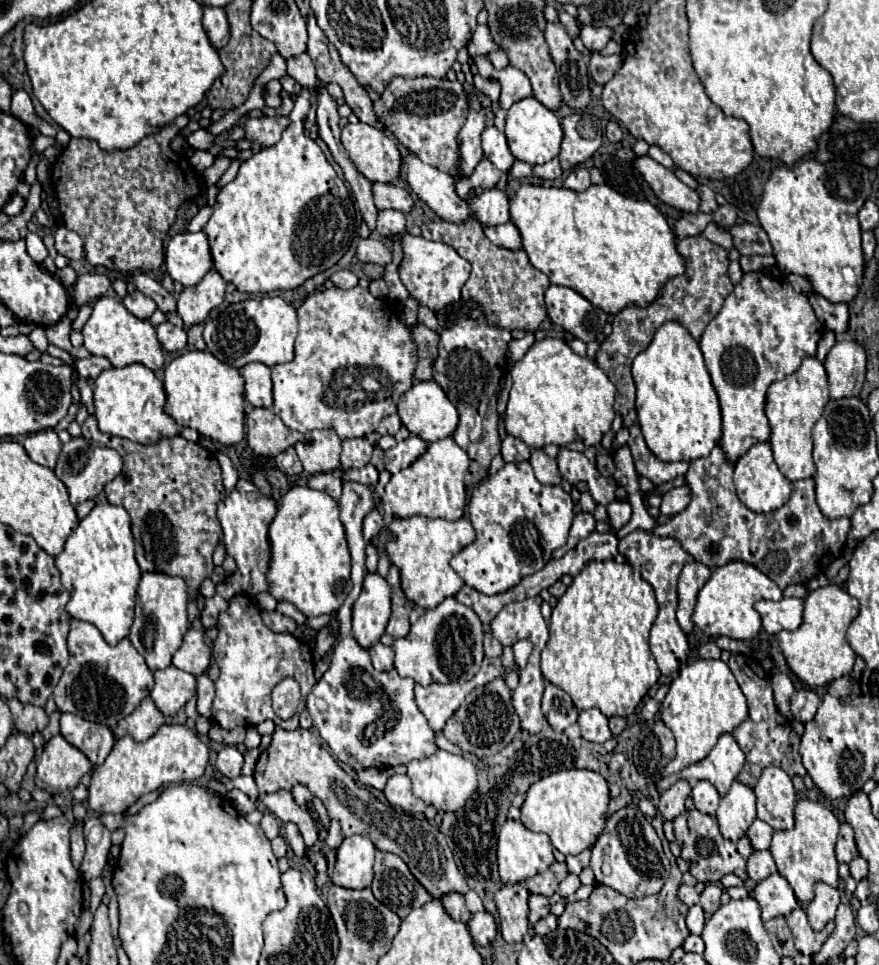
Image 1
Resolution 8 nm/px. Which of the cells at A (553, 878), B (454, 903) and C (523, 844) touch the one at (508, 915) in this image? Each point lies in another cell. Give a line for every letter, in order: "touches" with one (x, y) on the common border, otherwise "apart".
A: touches (527, 888)
B: apart
C: touches (513, 883)

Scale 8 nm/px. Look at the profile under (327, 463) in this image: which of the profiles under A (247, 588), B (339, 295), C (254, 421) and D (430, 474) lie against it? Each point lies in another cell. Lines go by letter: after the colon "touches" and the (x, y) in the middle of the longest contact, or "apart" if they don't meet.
A: apart
B: touches (325, 428)
C: touches (299, 441)
D: apart

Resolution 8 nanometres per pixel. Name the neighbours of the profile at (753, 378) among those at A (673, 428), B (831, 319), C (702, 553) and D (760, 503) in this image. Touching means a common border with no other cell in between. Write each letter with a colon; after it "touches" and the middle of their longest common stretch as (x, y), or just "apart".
A: touches (714, 389)
B: touches (814, 312)
C: touches (725, 455)
D: touches (748, 449)

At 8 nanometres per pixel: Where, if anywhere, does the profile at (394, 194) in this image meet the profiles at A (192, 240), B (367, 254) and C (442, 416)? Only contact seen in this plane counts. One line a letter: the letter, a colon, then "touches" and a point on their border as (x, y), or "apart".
A: apart
B: apart
C: apart

